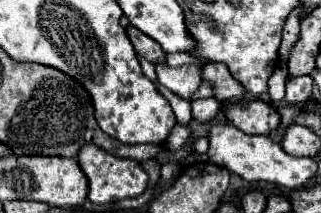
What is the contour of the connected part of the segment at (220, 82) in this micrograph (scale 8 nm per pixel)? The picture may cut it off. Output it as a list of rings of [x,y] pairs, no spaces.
[[[208,62],[204,68],[204,80],[212,82],[214,98],[218,98],[220,102],[232,98],[244,98],[248,94],[246,88],[234,80],[228,66],[222,62]]]

